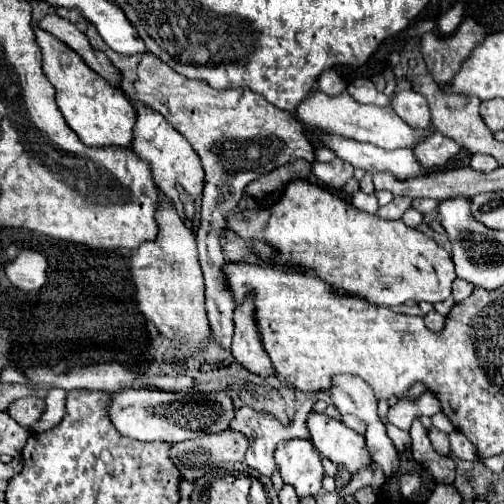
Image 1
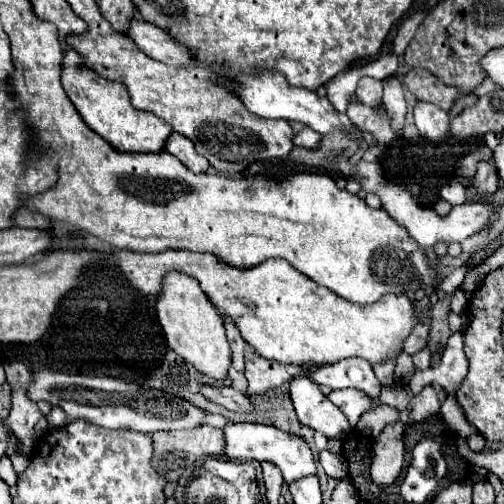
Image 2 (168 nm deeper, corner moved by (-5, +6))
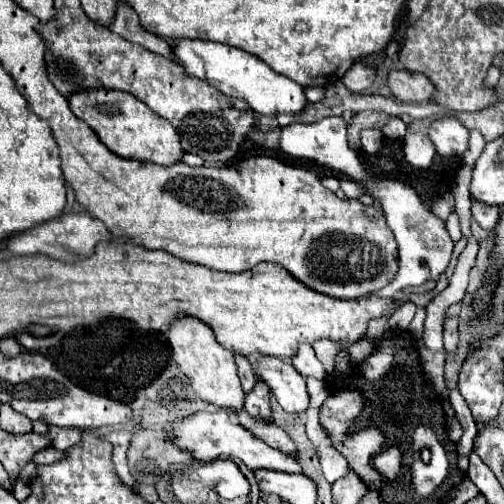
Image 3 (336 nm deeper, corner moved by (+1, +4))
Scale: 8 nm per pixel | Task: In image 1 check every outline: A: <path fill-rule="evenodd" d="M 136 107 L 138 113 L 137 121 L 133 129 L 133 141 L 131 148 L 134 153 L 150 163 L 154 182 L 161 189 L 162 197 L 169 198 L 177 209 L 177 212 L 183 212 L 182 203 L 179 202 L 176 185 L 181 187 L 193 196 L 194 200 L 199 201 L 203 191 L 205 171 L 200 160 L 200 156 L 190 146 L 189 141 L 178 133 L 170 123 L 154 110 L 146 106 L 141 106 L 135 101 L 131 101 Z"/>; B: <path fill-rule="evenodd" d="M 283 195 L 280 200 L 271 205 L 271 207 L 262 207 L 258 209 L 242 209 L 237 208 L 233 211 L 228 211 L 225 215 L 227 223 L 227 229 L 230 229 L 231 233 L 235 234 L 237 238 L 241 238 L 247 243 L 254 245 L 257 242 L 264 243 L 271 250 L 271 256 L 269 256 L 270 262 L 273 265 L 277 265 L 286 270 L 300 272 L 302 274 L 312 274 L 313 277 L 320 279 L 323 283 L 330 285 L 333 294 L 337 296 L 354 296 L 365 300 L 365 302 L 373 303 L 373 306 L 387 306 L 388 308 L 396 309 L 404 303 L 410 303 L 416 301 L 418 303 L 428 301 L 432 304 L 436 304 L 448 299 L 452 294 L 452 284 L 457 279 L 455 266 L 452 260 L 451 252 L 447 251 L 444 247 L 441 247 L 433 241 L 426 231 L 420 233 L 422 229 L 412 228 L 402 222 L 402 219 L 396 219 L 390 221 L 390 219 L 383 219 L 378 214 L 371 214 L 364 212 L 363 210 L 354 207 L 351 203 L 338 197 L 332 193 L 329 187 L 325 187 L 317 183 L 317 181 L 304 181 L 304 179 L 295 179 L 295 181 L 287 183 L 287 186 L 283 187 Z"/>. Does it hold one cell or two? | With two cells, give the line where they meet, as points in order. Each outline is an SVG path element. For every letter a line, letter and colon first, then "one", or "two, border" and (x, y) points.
A: one
B: one

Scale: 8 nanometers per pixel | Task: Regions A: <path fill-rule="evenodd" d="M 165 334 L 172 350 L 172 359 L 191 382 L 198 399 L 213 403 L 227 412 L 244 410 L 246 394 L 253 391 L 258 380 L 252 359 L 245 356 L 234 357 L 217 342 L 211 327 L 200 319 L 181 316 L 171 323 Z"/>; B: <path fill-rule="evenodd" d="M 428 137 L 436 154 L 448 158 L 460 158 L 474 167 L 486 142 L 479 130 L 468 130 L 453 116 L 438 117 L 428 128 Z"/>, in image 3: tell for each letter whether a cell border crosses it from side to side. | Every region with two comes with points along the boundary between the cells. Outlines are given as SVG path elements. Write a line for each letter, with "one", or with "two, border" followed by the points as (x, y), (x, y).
A: two, border (234, 357), (237, 376), (241, 388), (246, 393)
B: two, border (470, 130), (468, 147), (461, 158)

